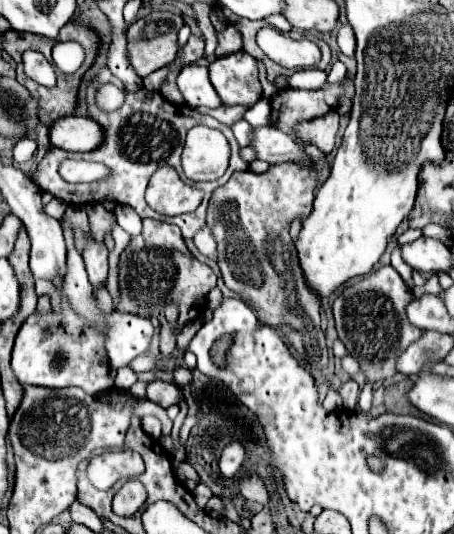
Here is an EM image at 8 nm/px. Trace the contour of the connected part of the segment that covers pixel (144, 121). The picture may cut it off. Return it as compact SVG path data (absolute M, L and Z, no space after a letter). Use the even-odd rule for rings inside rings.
M140 89L136 93L126 93L124 97L124 103L120 109L116 111L102 111L98 109L94 103L92 103L92 95L88 97L88 111L90 111L90 117L96 119L100 125L104 125L106 129L106 141L100 149L96 151L90 151L90 153L66 153L66 151L60 151L60 149L50 149L44 159L38 163L32 179L34 183L46 191L46 193L52 193L54 197L66 201L68 205L88 205L90 199L92 201L102 201L106 195L114 195L118 203L122 205L130 205L142 219L144 217L152 217L152 219L160 219L160 221L168 221L168 223L176 223L180 227L182 237L186 241L192 241L194 235L204 227L204 217L206 217L206 207L208 207L208 199L212 195L212 191L220 185L224 185L230 175L235 171L245 171L248 169L249 164L245 162L240 155L238 155L238 149L240 145L236 143L234 135L232 135L232 129L226 127L224 123L212 119L212 117L202 117L196 109L190 109L188 105L174 105L166 99L162 99L160 93L150 93L146 89ZM194 125L210 125L210 127L216 127L220 129L231 147L231 154L229 158L228 171L212 181L208 187L208 191L204 191L204 199L202 203L198 205L196 211L192 213L184 213L184 215L176 215L176 217L166 217L166 215L160 215L156 213L154 209L150 209L150 205L144 201L144 191L146 191L146 185L150 181L150 177L154 175L154 171L162 165L170 165L174 167L182 179L186 179L182 175L182 169L180 169L180 153L182 153L182 145L184 145L184 137L188 133L190 127ZM62 159L90 159L90 161L100 161L100 163L106 163L106 167L110 167L114 171L114 175L106 181L96 181L96 183L68 183L64 181L62 177L58 177L58 163Z

